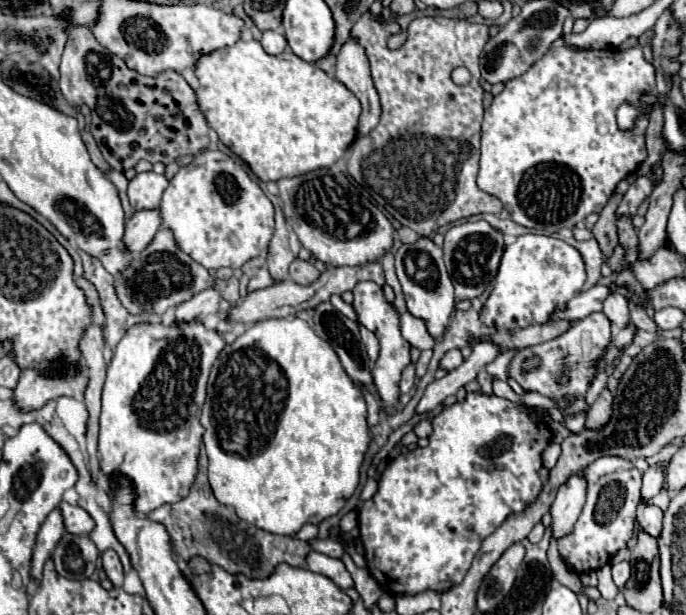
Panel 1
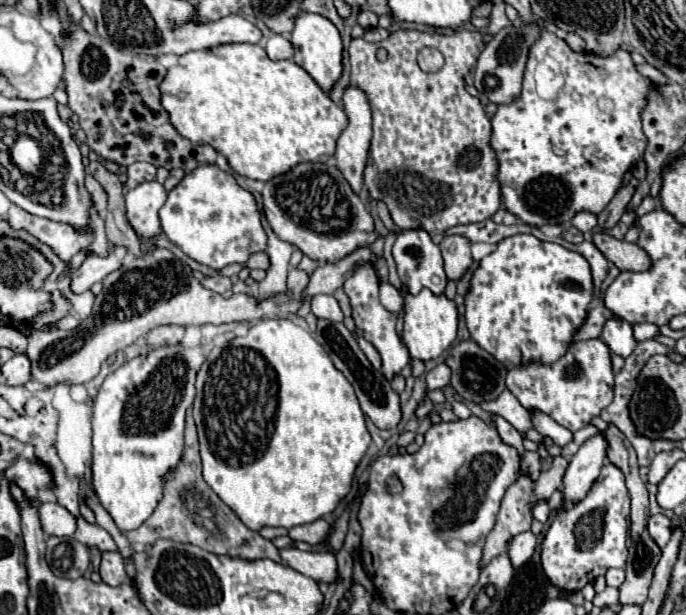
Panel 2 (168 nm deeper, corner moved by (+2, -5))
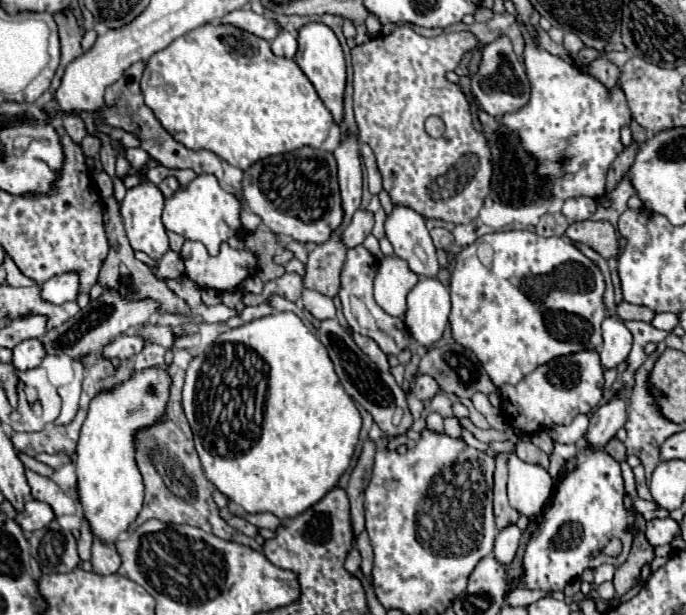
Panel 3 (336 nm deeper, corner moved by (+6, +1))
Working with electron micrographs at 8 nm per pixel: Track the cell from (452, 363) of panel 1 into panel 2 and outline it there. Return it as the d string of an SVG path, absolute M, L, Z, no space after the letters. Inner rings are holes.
M441 363L427 373L427 389L429 391L443 389L449 383L449 379L451 379L451 371L449 371L449 367L445 367L445 363Z

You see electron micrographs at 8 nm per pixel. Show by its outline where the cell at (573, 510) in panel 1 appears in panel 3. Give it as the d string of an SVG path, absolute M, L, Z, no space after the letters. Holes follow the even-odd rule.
M621 389L591 415L587 441L593 445L593 449L603 447L623 427L625 419L627 419L627 397L625 391Z

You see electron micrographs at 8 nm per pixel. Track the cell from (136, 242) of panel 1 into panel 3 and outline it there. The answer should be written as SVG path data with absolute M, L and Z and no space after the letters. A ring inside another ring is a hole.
M65 273L65 275L55 275L49 281L41 285L41 299L61 305L65 301L75 301L79 291L79 277L77 273Z

